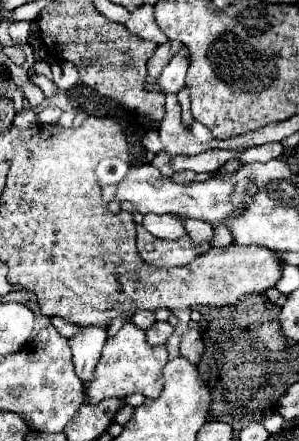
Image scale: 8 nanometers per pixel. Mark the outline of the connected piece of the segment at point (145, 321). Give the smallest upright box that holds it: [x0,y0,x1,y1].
[131,310,157,330]

